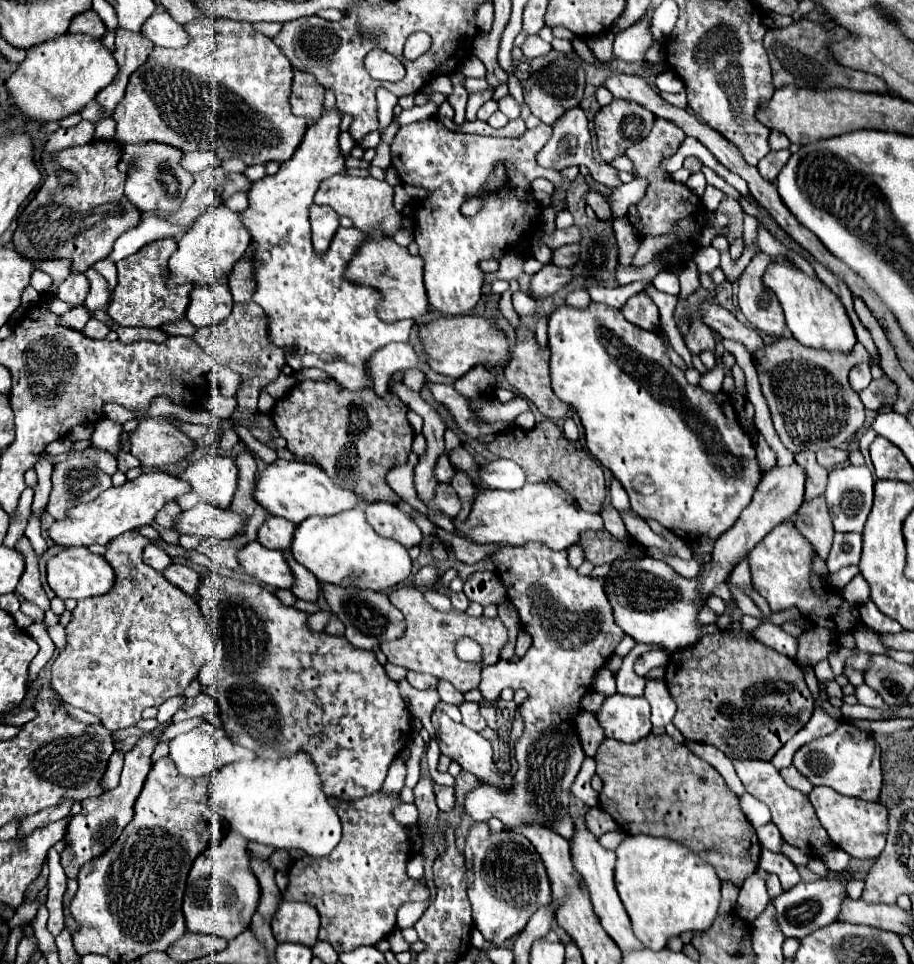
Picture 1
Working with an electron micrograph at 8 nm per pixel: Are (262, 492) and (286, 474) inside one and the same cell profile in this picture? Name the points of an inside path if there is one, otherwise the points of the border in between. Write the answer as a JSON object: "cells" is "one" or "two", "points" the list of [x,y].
{"cells":"one","points":[[263,495]]}

